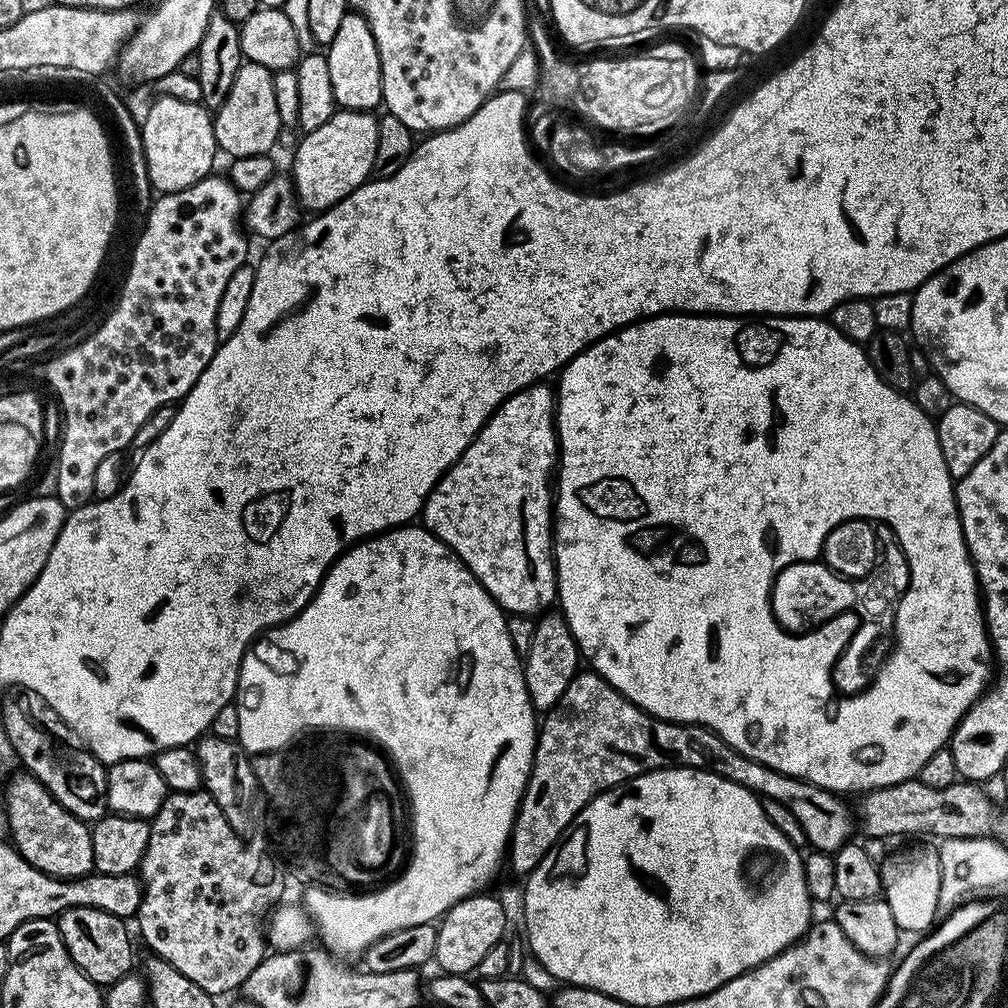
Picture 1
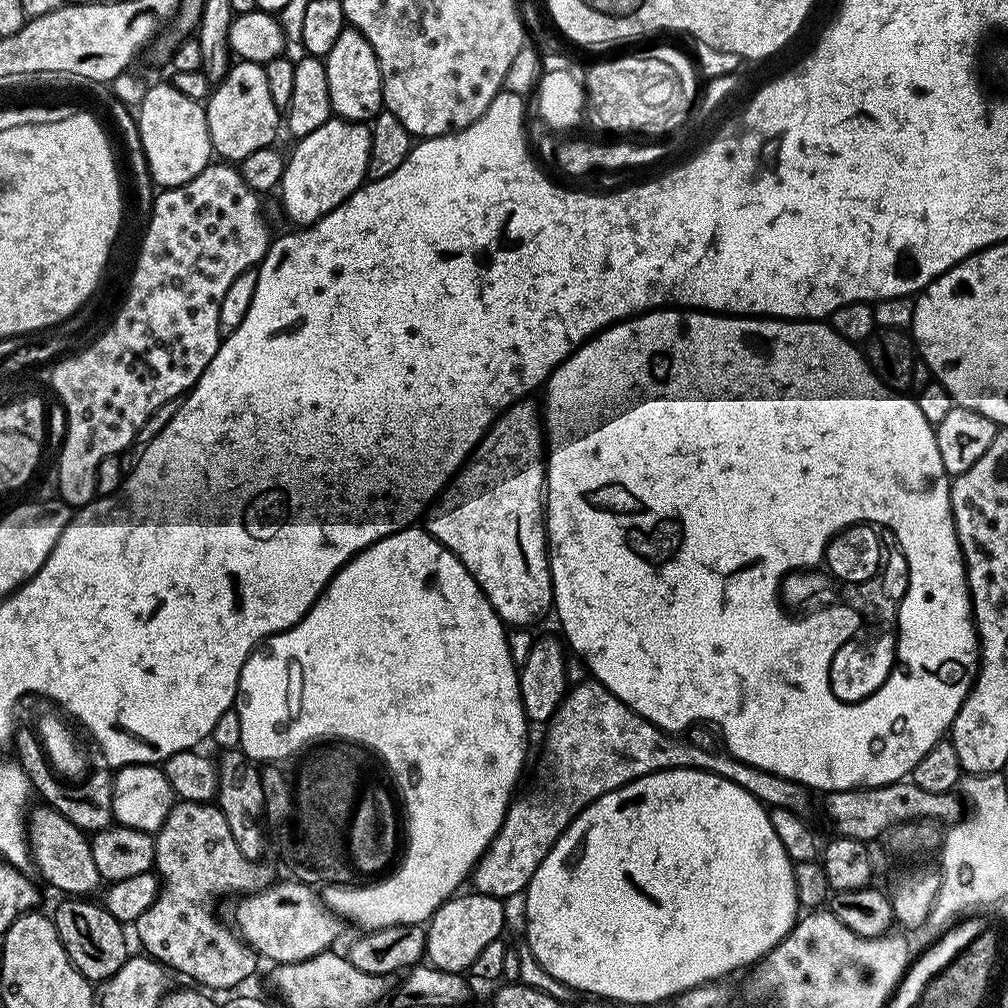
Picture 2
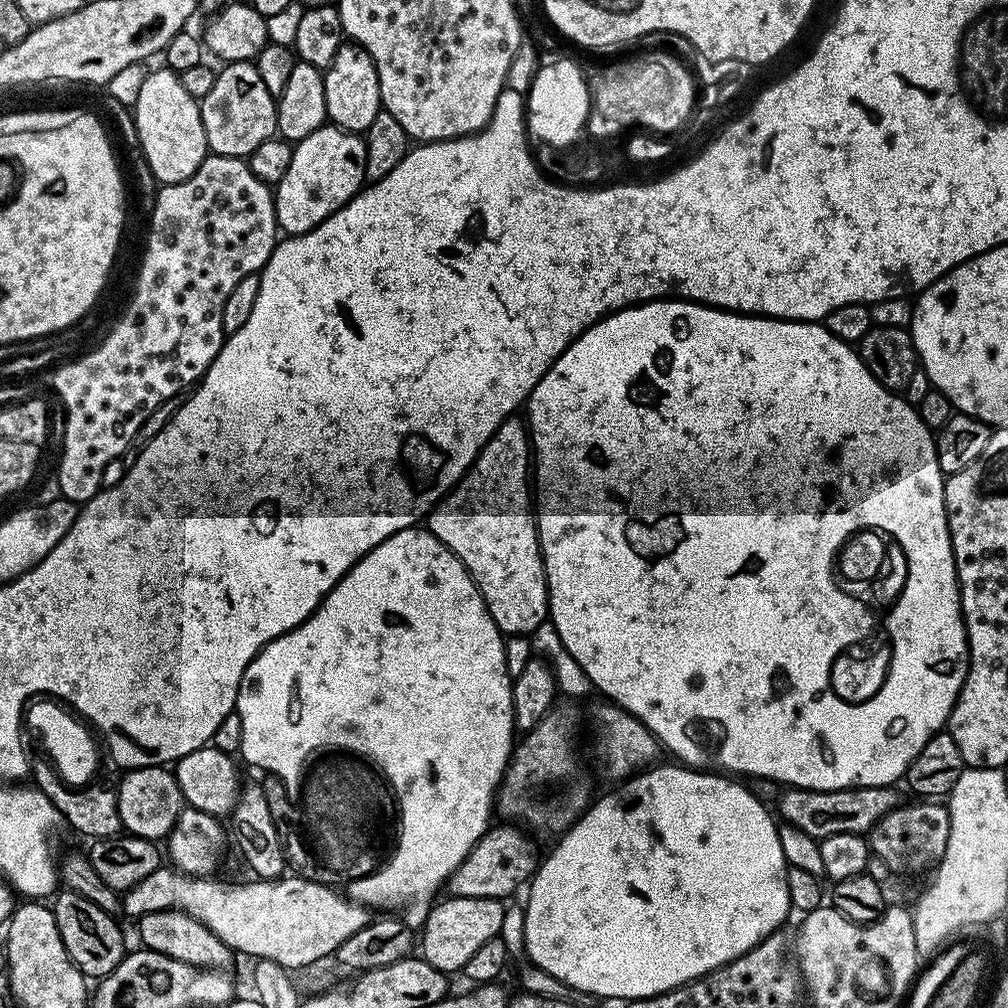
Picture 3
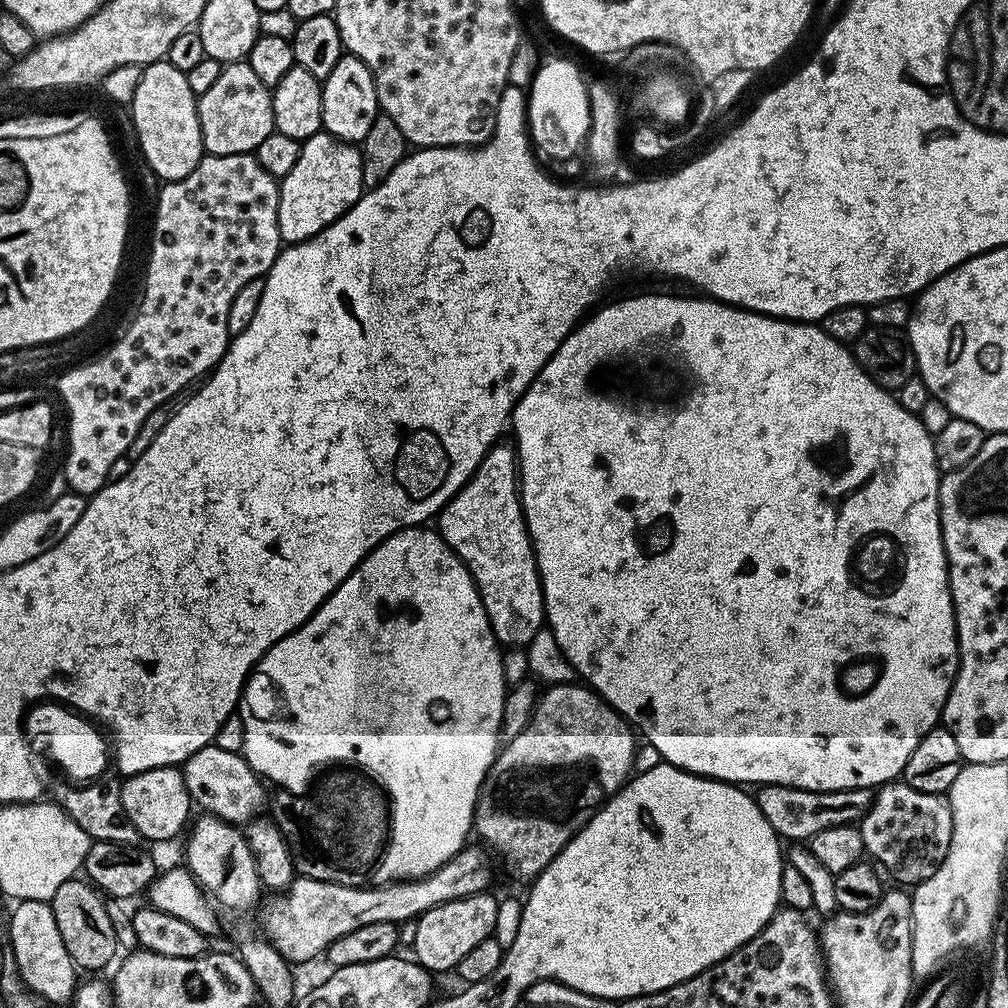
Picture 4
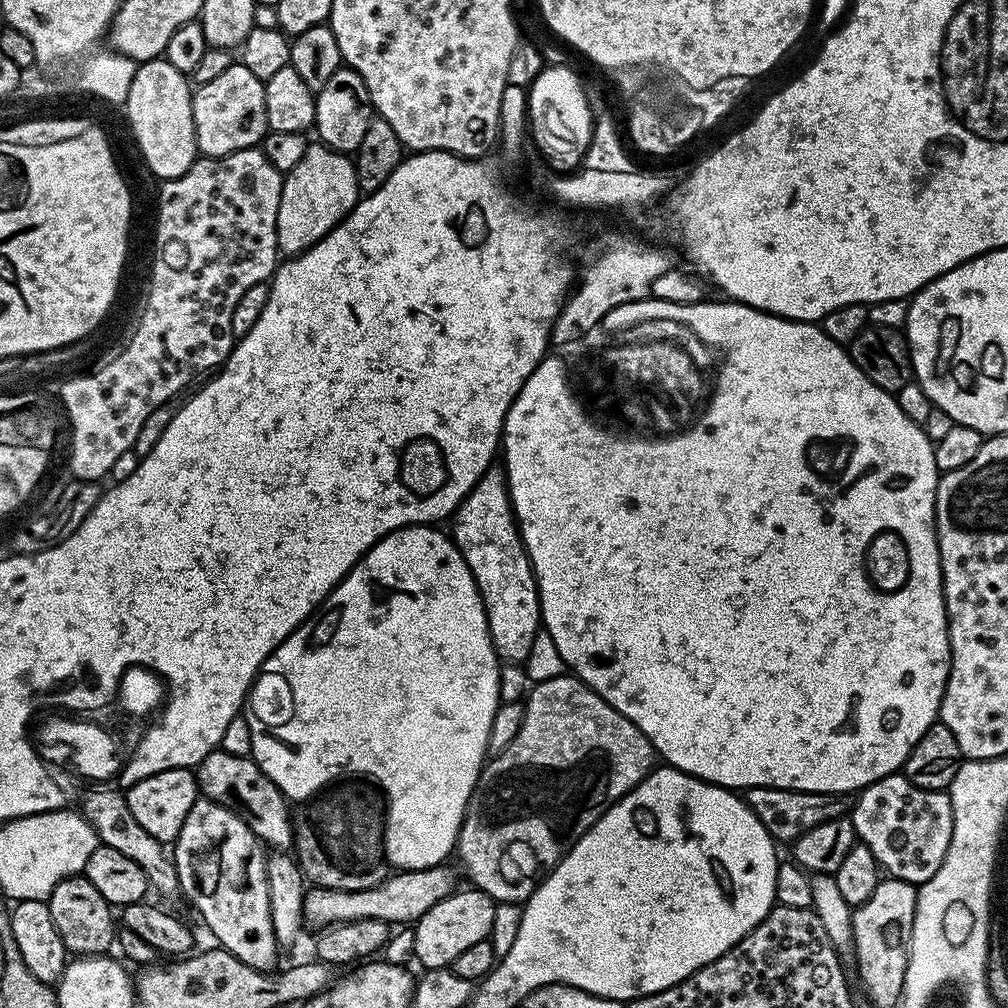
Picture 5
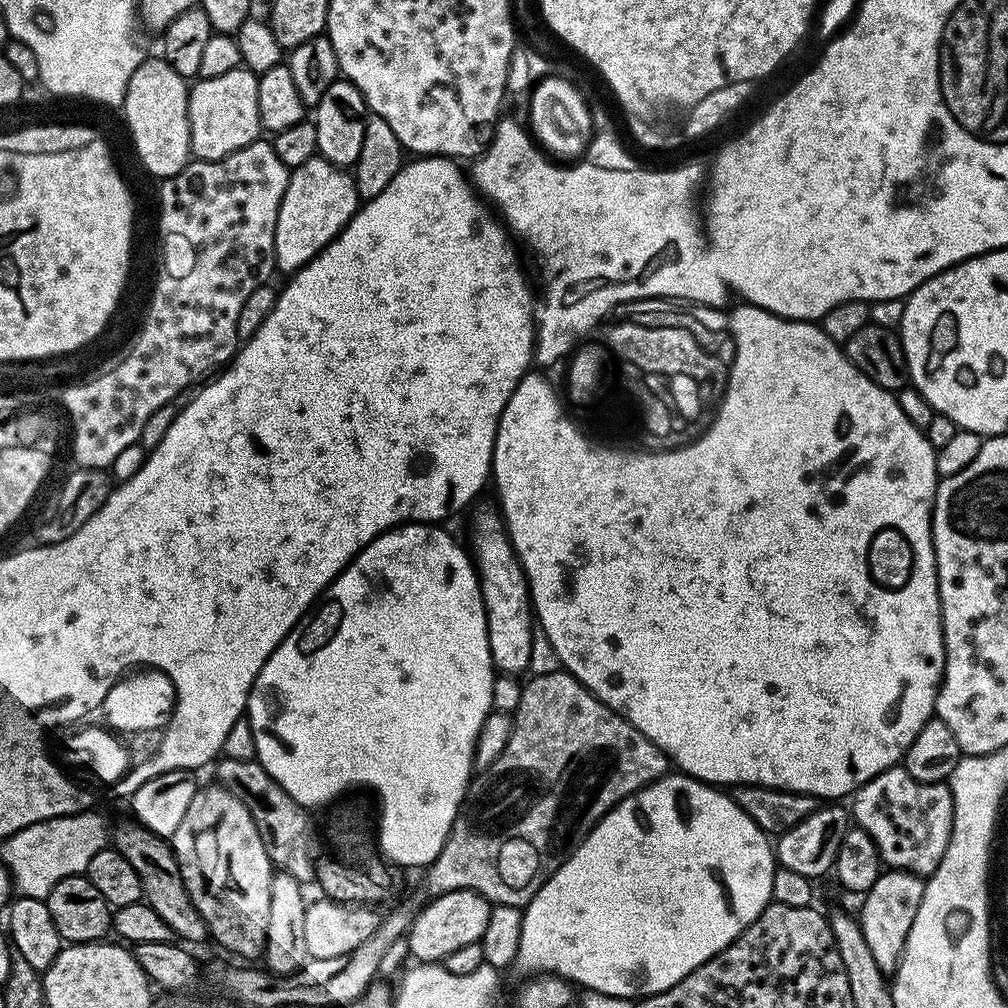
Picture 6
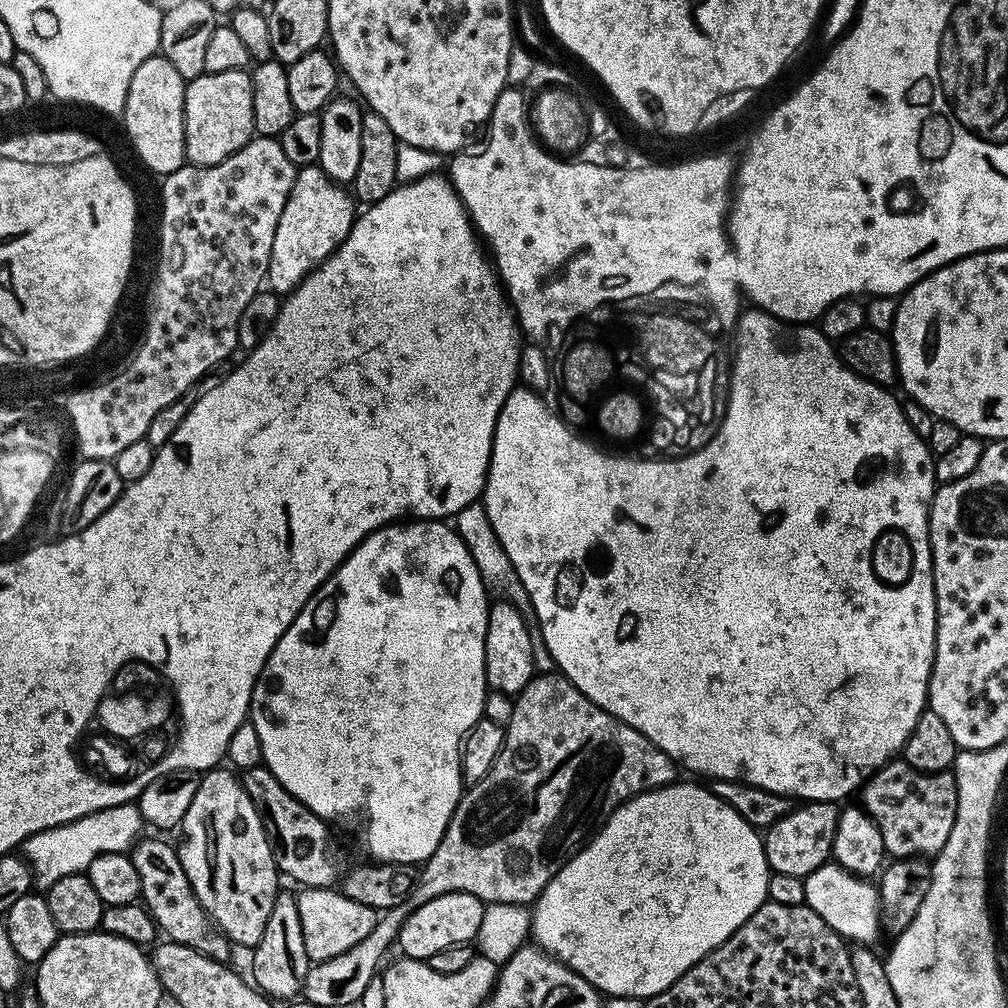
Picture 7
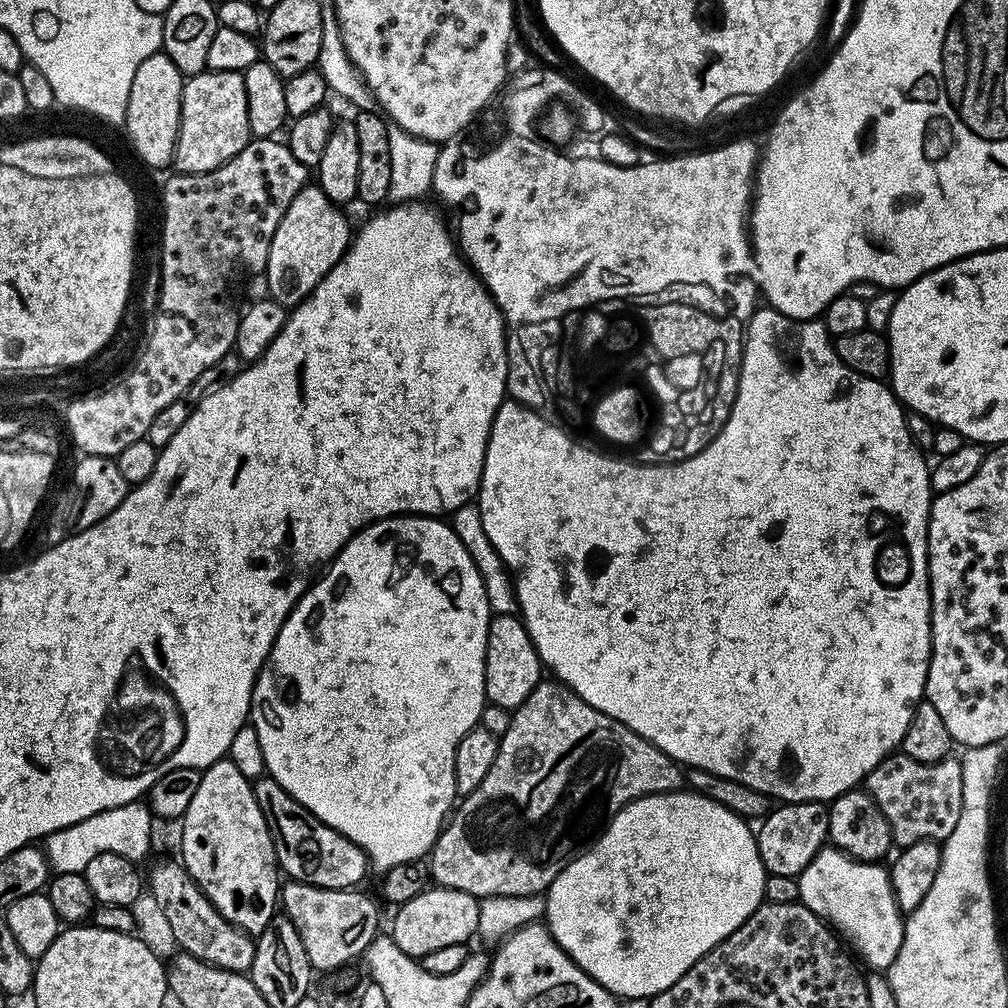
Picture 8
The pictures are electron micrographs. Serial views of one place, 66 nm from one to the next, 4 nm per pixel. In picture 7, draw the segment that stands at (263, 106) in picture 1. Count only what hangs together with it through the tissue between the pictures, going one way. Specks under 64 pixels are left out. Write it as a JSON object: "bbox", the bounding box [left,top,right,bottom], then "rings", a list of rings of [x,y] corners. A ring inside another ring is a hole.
{"bbox":[184,70,254,166],"rings":[[[226,70],[225,72],[205,72],[204,75],[187,81],[184,86],[184,154],[189,164],[214,166],[230,154],[242,150],[253,139],[254,94],[252,78],[245,70]]]}

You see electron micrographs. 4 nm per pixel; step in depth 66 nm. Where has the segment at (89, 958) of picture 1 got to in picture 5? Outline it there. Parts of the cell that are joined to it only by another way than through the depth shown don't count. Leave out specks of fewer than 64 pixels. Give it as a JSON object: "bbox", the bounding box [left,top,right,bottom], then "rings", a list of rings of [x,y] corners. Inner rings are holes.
{"bbox":[46,878,118,957],"rings":[[[87,878],[64,880],[58,886],[54,886],[54,890],[49,894],[46,903],[50,910],[50,918],[54,918],[54,926],[69,953],[75,954],[77,957],[103,956],[109,951],[108,947],[111,944],[113,947],[118,931],[117,921],[116,924],[112,921],[113,905],[108,904],[106,898],[102,898],[102,894],[98,894],[98,890],[94,890],[94,886]]]}

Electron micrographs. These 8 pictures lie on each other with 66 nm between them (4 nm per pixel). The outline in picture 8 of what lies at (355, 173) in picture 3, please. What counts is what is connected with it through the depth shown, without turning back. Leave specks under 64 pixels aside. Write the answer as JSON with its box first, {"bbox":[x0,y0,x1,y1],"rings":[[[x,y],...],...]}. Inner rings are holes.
{"bbox":[266,182,353,306],"rings":[[[309,182],[304,185],[298,194],[294,194],[294,202],[286,206],[286,214],[282,214],[282,222],[278,222],[278,230],[274,230],[274,238],[270,242],[270,254],[268,255],[268,266],[266,269],[266,281],[268,280],[267,295],[285,306],[295,306],[309,296],[326,278],[326,274],[337,264],[353,239],[353,229],[348,229],[348,220],[343,216],[341,205],[334,203],[320,189],[319,183]]]}

